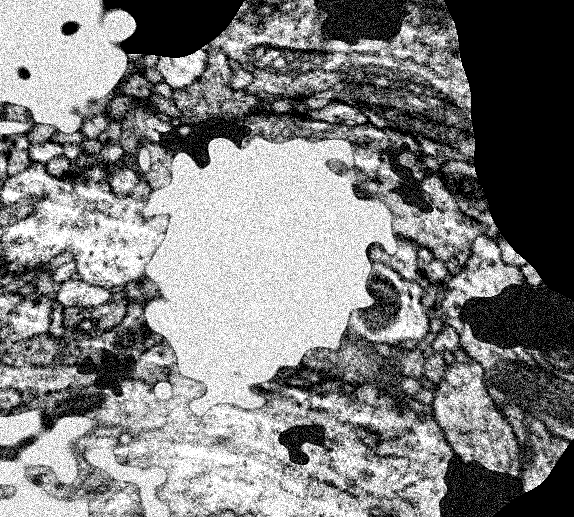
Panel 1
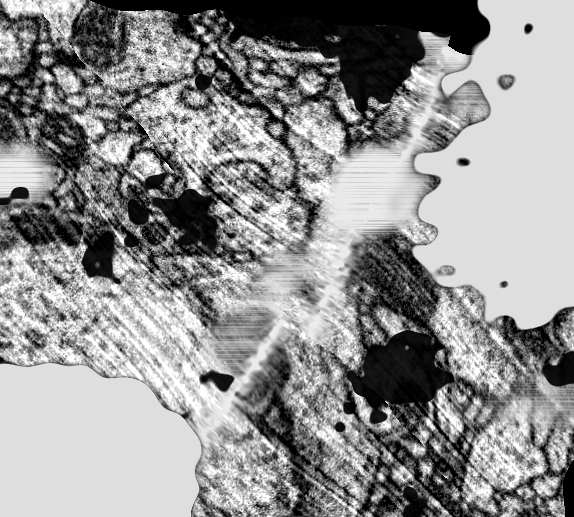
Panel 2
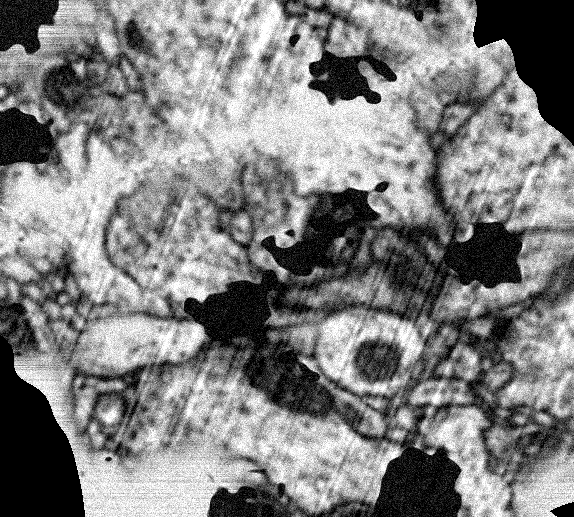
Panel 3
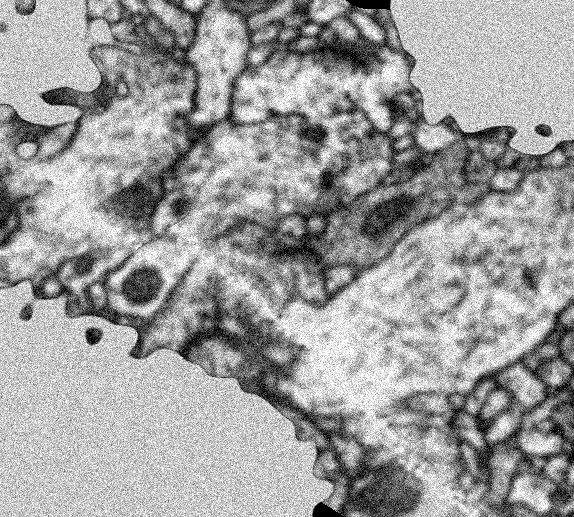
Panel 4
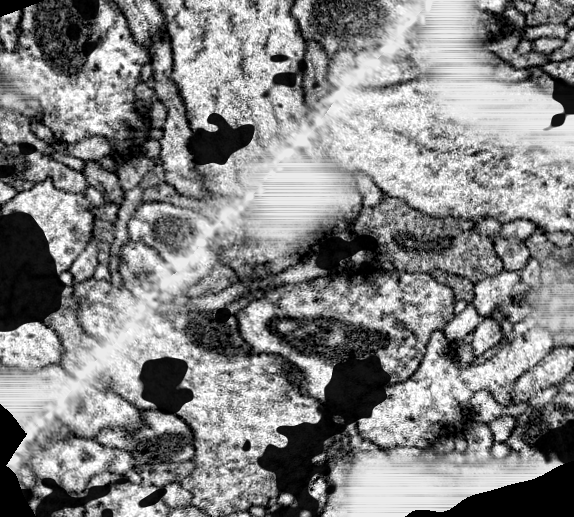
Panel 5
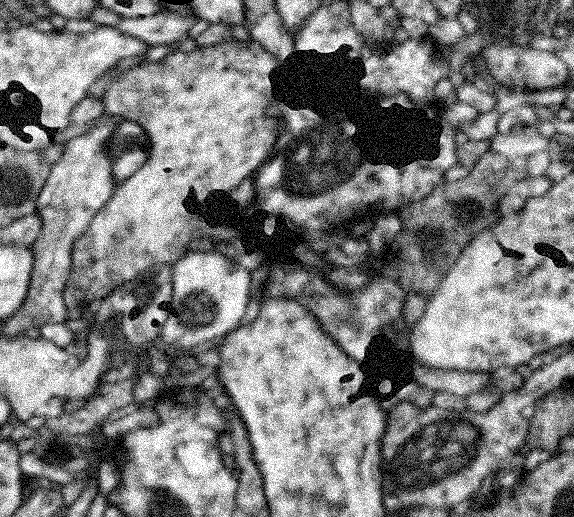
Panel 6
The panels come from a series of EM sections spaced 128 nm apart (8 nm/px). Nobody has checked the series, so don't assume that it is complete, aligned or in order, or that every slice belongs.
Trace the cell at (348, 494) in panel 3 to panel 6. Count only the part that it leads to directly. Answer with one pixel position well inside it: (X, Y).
(208, 105)

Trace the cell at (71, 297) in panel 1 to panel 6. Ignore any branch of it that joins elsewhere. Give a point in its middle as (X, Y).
(508, 145)

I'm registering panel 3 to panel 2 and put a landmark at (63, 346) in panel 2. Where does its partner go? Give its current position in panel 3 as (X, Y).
(272, 61)

